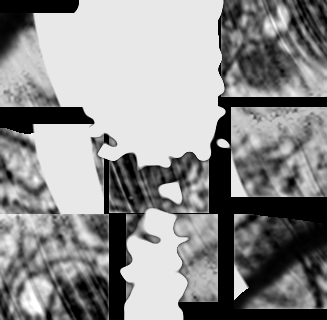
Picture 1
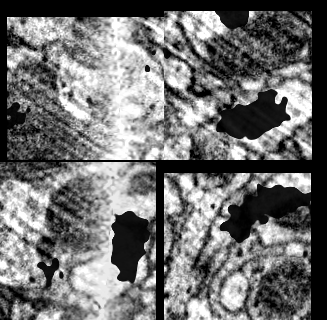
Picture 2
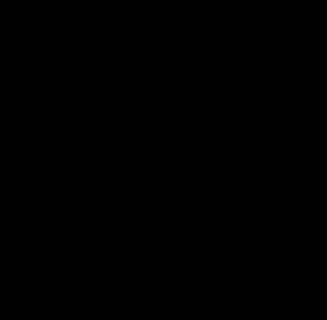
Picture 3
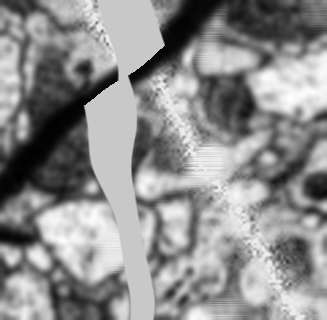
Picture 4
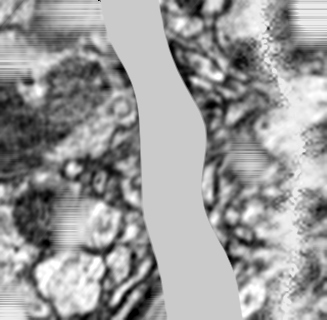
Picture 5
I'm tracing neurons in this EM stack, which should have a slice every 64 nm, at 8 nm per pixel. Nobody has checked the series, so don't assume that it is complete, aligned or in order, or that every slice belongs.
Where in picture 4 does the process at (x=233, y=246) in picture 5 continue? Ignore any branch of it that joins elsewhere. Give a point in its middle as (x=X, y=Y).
(x=248, y=193)

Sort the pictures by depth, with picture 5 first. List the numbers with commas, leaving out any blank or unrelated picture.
5, 2, 1, 4

